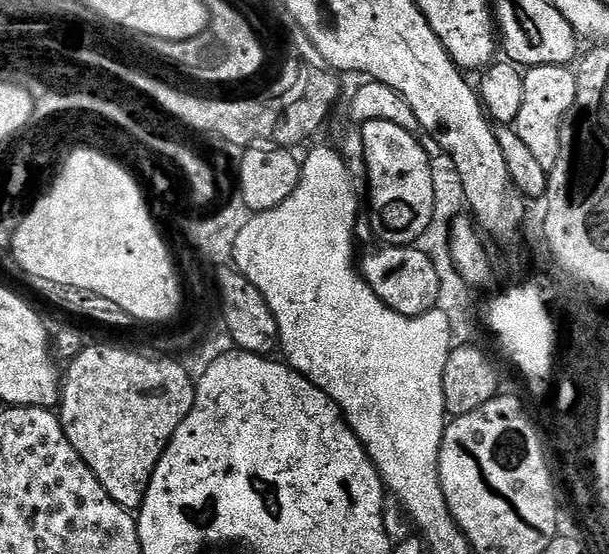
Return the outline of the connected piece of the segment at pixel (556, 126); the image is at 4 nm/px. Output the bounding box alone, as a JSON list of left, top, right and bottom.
[514,65,578,171]

